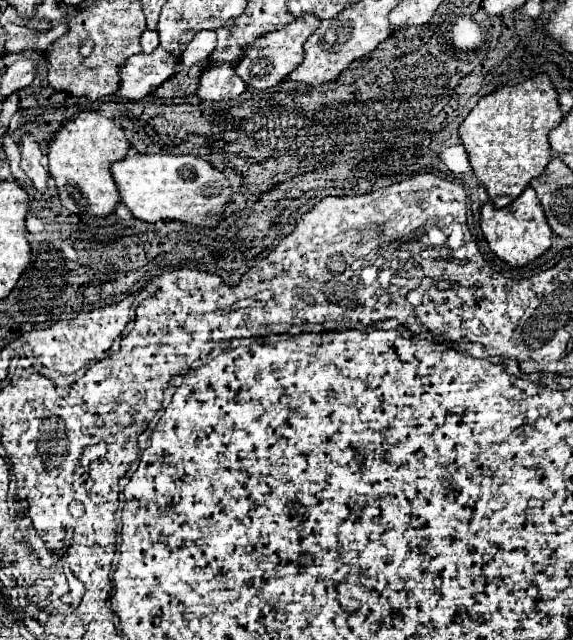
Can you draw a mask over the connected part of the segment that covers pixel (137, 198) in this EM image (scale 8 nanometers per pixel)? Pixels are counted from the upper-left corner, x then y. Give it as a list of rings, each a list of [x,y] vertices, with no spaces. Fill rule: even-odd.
[[[135,154],[113,162],[111,174],[121,202],[143,222],[181,220],[193,226],[217,226],[227,202],[227,198],[217,198],[217,180],[221,180],[221,172],[195,156]]]

